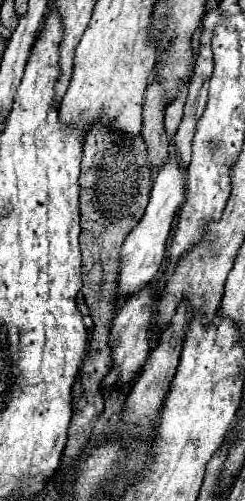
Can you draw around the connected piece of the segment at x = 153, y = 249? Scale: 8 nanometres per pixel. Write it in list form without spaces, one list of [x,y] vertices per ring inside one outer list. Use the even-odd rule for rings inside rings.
[[[169,157],[163,167],[159,169],[153,189],[149,195],[149,205],[137,223],[137,227],[127,235],[123,243],[123,255],[121,255],[121,269],[117,277],[117,297],[127,299],[129,295],[135,295],[147,283],[151,283],[165,259],[165,245],[171,231],[171,223],[179,211],[179,207],[185,201],[185,169],[181,169],[177,157]]]

